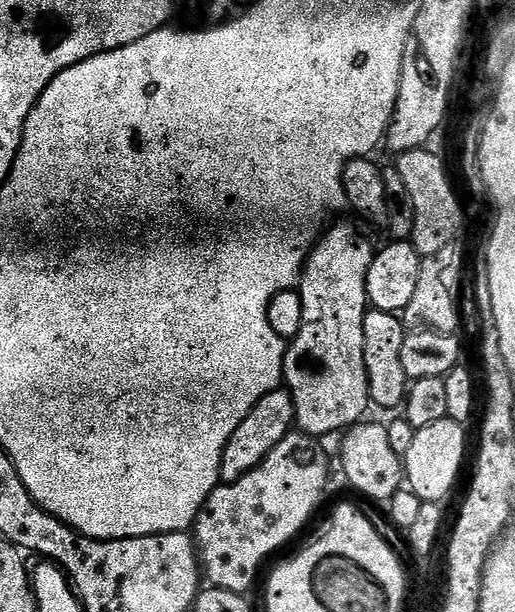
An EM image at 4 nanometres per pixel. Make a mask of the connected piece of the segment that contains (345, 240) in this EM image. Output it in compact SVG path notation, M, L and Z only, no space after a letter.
M338 224L335 228L327 227L324 235L315 244L310 257L306 260L306 266L302 270L302 279L300 281L300 291L302 293L302 305L304 306L304 322L300 330L295 334L292 343L286 350L286 361L284 362L284 384L291 396L294 398L294 418L297 427L308 436L323 438L329 432L341 433L351 426L359 423L366 412L366 408L371 407L370 403L370 383L366 373L366 363L364 362L364 318L368 311L368 301L366 298L366 275L374 261L375 245L370 245L360 233L354 228L349 228L346 224Z

